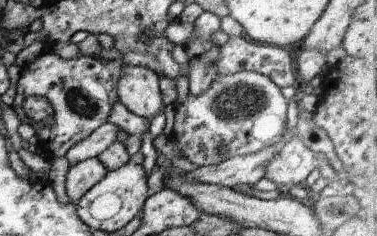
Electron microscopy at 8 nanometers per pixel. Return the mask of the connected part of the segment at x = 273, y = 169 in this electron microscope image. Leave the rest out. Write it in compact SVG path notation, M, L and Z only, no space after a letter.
M295 133L293 139L268 163L265 177L279 186L304 186L316 167L316 154Z

